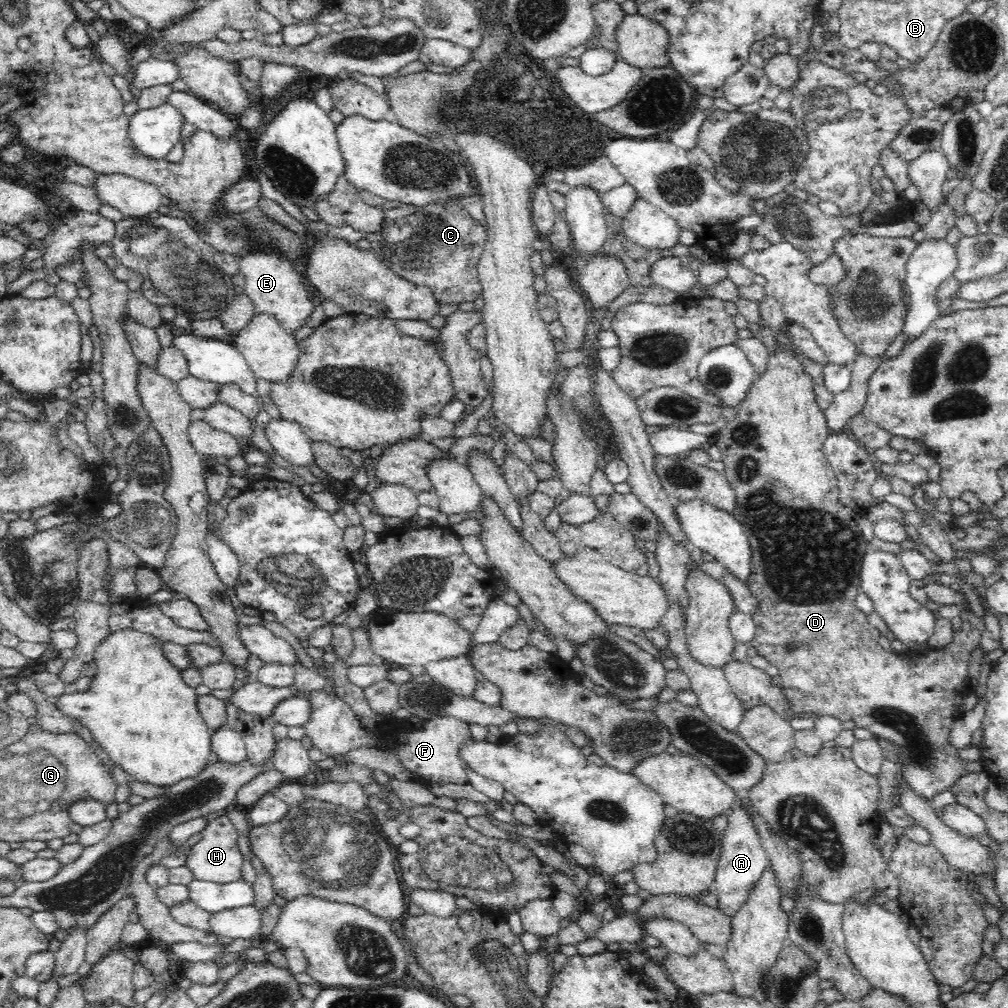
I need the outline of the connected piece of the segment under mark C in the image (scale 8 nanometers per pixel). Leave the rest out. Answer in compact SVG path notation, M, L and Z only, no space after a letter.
M428 204L422 208L402 206L384 209L385 220L378 232L366 238L374 254L401 278L434 292L444 304L477 302L483 287L477 264L487 239L486 229L456 204Z

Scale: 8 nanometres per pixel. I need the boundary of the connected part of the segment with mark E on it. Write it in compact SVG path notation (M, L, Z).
M245 252L245 255L235 257L238 260L240 273L246 277L244 295L254 303L257 313L274 315L280 326L294 334L296 329L305 324L312 314L314 305L302 284L302 277L296 272L290 259L278 252Z

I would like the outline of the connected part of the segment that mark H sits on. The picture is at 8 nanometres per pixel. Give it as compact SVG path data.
M228 815L218 816L206 823L202 829L202 839L190 847L185 865L190 869L196 880L228 884L242 878L242 854L236 843L238 829Z

